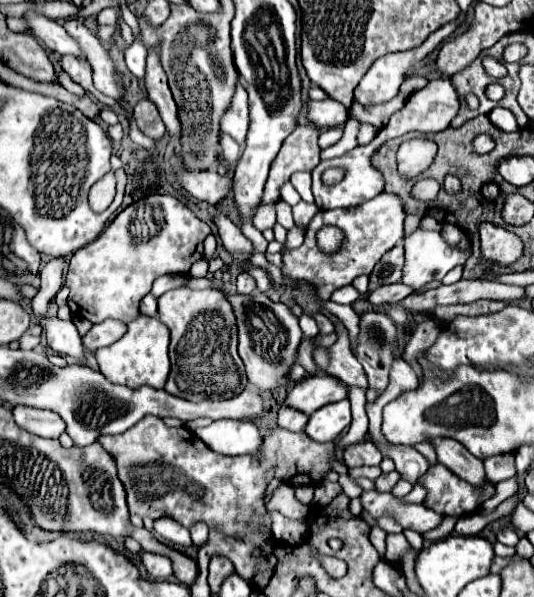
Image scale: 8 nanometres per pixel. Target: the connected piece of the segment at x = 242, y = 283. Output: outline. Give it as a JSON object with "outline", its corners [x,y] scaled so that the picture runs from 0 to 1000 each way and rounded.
{"outline":[[[451,457],[444,464],[444,491],[474,491],[478,487],[478,467],[466,464],[466,457]]]}

